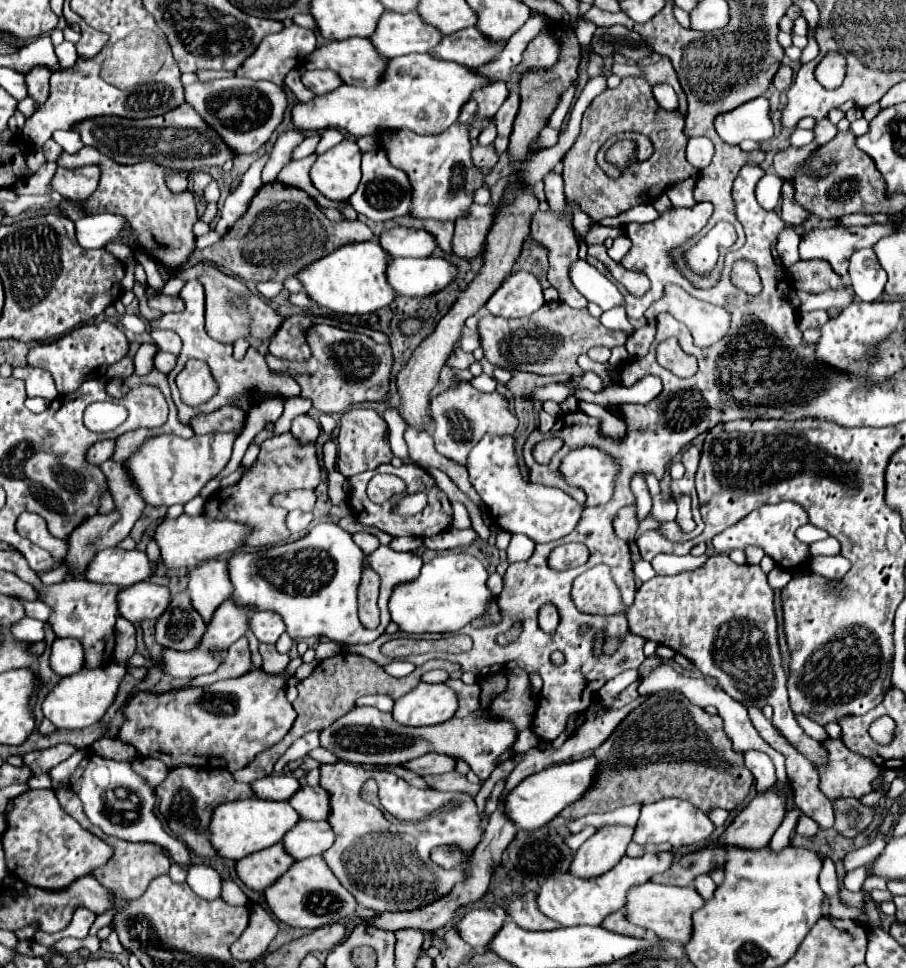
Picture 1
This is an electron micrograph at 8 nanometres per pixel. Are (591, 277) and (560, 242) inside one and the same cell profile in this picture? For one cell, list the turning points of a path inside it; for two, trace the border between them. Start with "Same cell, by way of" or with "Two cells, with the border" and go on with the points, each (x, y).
Two cells, with the border (579, 259), (576, 259), (569, 266), (569, 278), (577, 287), (577, 290), (589, 302)

